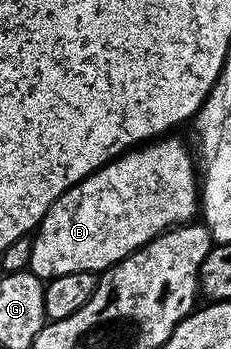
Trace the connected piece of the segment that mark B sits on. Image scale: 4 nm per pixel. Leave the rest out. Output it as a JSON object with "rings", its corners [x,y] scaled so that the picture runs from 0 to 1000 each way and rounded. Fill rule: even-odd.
{"rings":[[[693,393],[615,413],[597,427],[537,433],[385,507],[316,530],[264,564],[247,564],[134,685],[130,777],[190,805],[264,794],[281,782],[442,782],[675,685],[697,665],[831,636],[870,593],[853,467],[835,453],[831,424],[823,433],[784,401],[740,395],[758,393]]]}

